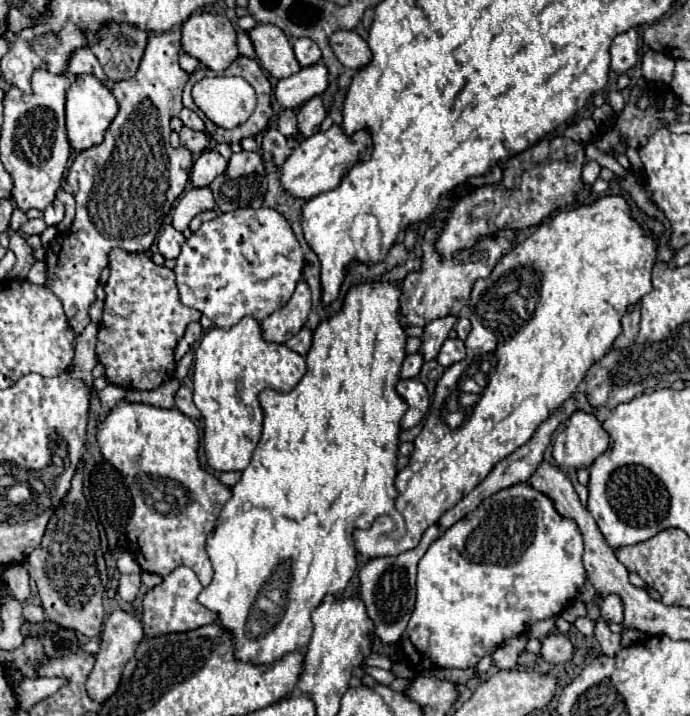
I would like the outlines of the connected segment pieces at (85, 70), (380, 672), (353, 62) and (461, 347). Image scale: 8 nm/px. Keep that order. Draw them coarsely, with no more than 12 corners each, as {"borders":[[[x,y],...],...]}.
{"borders":[[[89,47],[73,53],[69,71],[107,81]],[[362,664],[361,668],[376,681],[390,685],[395,679],[391,671]],[[335,31],[329,45],[349,69],[361,69],[371,51],[355,31]],[[447,339],[437,355],[443,367],[465,359],[465,343]]]}

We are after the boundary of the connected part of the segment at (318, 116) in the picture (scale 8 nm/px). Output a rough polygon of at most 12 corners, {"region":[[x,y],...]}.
{"region":[[313,97],[297,109],[297,139],[319,133],[325,107]]}

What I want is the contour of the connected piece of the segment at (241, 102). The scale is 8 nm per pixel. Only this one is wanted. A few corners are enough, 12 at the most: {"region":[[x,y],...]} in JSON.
{"region":[[205,77],[193,101],[217,127],[251,117],[257,95],[241,77]]}

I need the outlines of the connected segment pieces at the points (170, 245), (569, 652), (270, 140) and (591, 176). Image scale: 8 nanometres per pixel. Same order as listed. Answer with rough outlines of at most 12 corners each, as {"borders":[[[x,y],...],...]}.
{"borders":[[[165,225],[159,235],[159,253],[175,259],[185,237],[173,225]],[[551,633],[541,639],[547,663],[561,665],[573,657],[567,635]],[[277,129],[263,135],[261,155],[277,167],[291,155],[291,145]],[[595,161],[583,167],[585,183],[593,185],[601,171]]]}

